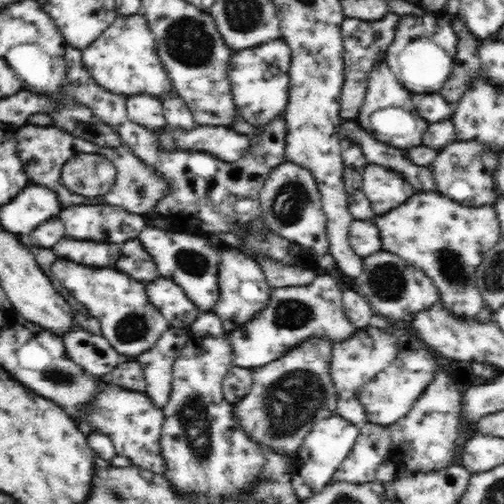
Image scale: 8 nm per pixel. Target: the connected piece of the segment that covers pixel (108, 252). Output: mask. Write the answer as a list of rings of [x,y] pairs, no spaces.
[[[60,240],[52,250],[58,258],[66,258],[76,264],[86,264],[86,266],[96,266],[96,268],[114,268],[116,260],[120,258],[120,246],[104,244],[104,242]]]

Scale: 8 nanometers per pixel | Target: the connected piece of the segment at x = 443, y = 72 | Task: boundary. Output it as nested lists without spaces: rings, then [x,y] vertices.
[[[424,11],[422,16],[403,16],[385,59],[396,79],[410,93],[436,94],[444,87],[455,67],[458,42],[450,23],[435,12]]]

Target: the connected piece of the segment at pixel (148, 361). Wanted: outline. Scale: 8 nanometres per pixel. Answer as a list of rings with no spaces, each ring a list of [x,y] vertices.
[[[169,326],[152,348],[133,358],[143,368],[147,386],[145,393],[162,409],[170,400],[174,360],[178,358],[178,352],[186,346],[190,338],[188,334],[190,330]]]

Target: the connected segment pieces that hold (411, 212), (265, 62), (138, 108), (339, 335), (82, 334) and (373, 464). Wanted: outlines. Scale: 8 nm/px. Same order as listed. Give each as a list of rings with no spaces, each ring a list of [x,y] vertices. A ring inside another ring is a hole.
[[[434,191],[416,192],[398,208],[374,218],[380,230],[382,251],[398,255],[414,268],[423,270],[442,292],[442,305],[464,322],[486,323],[494,320],[476,284],[476,269],[485,252],[502,240],[495,207],[471,207],[450,200]]]
[[[282,38],[243,51],[235,51],[231,56],[227,75],[232,86],[232,99],[238,108],[239,116],[248,124],[263,127],[282,116],[289,103],[290,63],[291,50]]]
[[[132,95],[126,99],[127,115],[132,122],[154,132],[167,125],[163,103],[150,95]]]
[[[326,271],[306,286],[273,288],[267,307],[256,318],[236,330],[227,331],[234,366],[255,369],[278,360],[292,347],[300,346],[306,339],[324,338],[338,342],[355,335],[359,329],[347,319],[338,281]]]
[[[75,330],[62,334],[68,356],[86,372],[102,377],[124,360],[114,347],[102,336],[86,330]]]
[[[369,422],[360,425],[360,436],[348,457],[341,463],[330,482],[362,484],[376,481],[378,467],[391,457],[392,440],[389,430]]]

